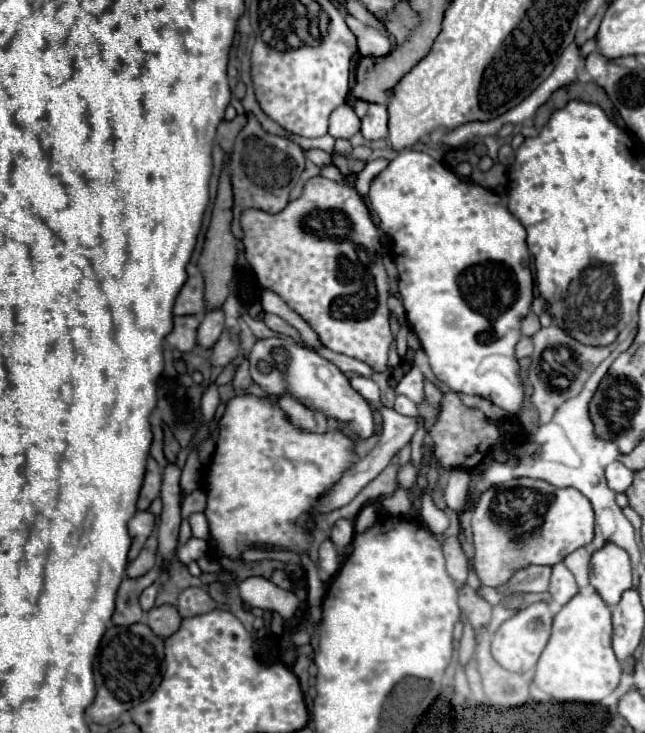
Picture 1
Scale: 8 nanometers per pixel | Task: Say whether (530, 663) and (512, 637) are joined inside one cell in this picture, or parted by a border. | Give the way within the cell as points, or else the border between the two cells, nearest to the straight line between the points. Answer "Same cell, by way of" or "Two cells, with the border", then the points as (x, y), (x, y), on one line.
Same cell, by way of (519, 649)

